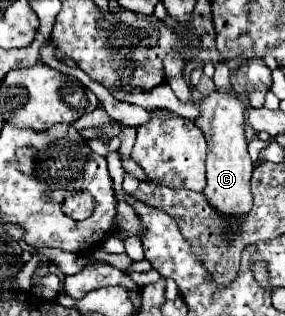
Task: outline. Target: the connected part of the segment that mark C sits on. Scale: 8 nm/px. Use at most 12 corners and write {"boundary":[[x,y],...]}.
{"boundary":[[212,90],[196,104],[206,136],[208,204],[252,208],[246,106]]}

